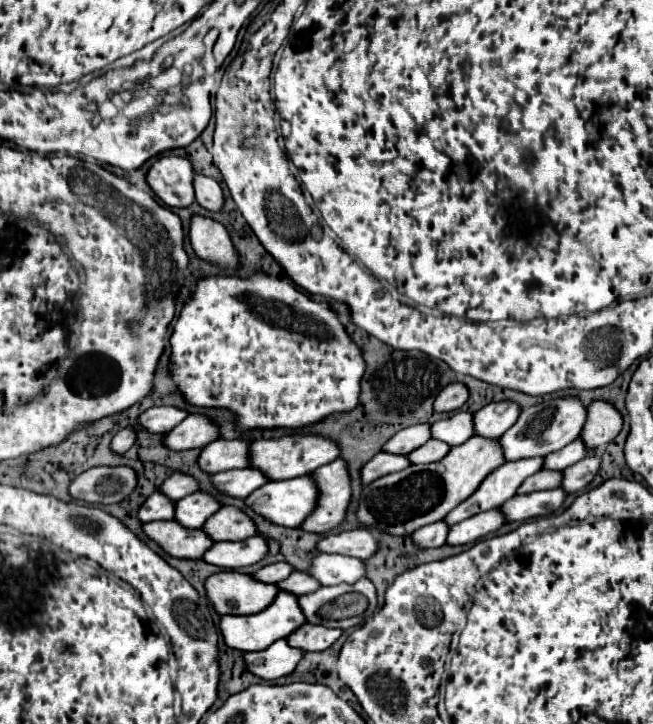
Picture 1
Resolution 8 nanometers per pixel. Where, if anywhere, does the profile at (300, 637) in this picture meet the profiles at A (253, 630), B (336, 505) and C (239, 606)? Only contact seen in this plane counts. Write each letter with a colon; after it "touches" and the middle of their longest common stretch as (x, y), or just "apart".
A: touches (294, 630)
B: apart
C: apart

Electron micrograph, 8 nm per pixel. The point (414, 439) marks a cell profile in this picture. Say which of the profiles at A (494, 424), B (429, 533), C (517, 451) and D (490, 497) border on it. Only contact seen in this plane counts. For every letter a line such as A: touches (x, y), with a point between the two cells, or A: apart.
A: apart
B: apart
C: apart
D: apart

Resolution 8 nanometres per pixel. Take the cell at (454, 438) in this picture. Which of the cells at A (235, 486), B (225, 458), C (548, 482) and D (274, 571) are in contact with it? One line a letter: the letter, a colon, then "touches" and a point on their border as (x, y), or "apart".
A: apart
B: apart
C: apart
D: apart

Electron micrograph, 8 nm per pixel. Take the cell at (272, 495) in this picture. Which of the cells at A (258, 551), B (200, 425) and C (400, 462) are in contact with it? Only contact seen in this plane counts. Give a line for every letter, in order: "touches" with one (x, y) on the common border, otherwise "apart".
A: apart
B: apart
C: apart

